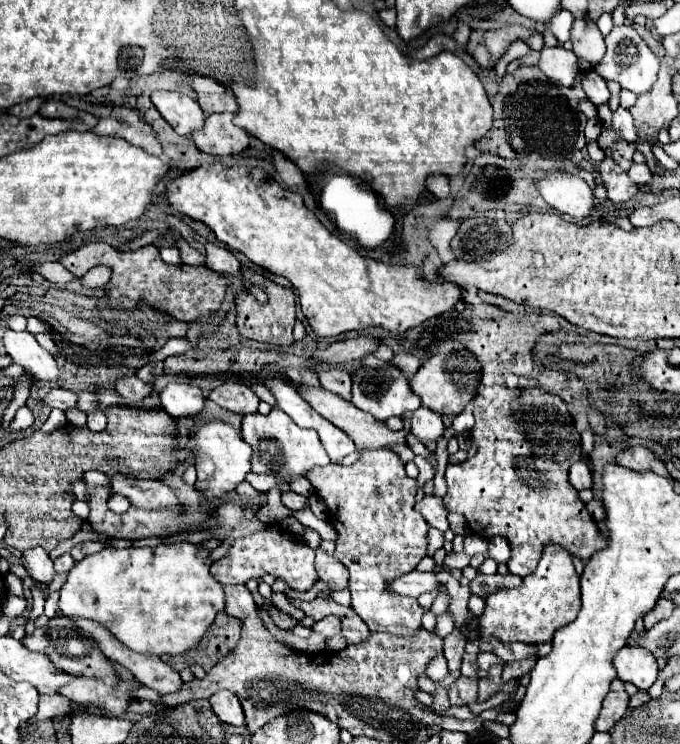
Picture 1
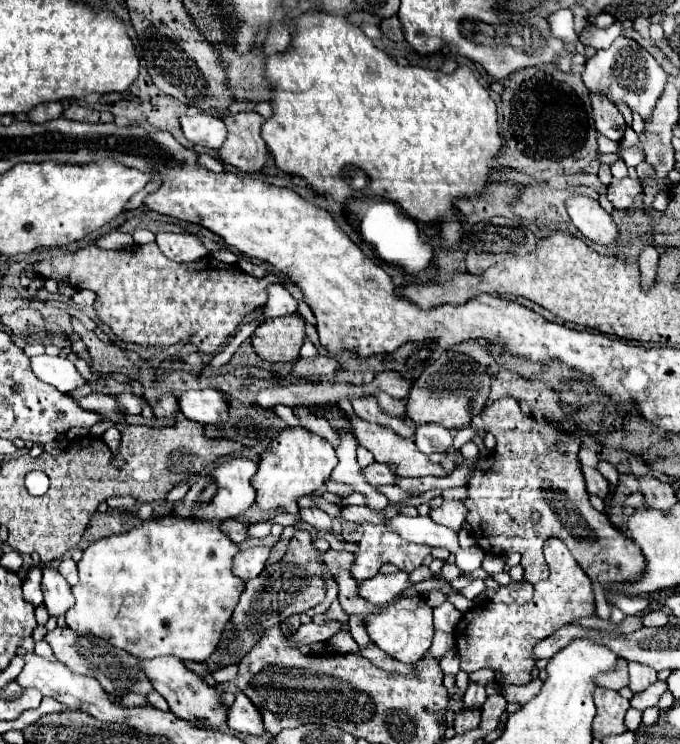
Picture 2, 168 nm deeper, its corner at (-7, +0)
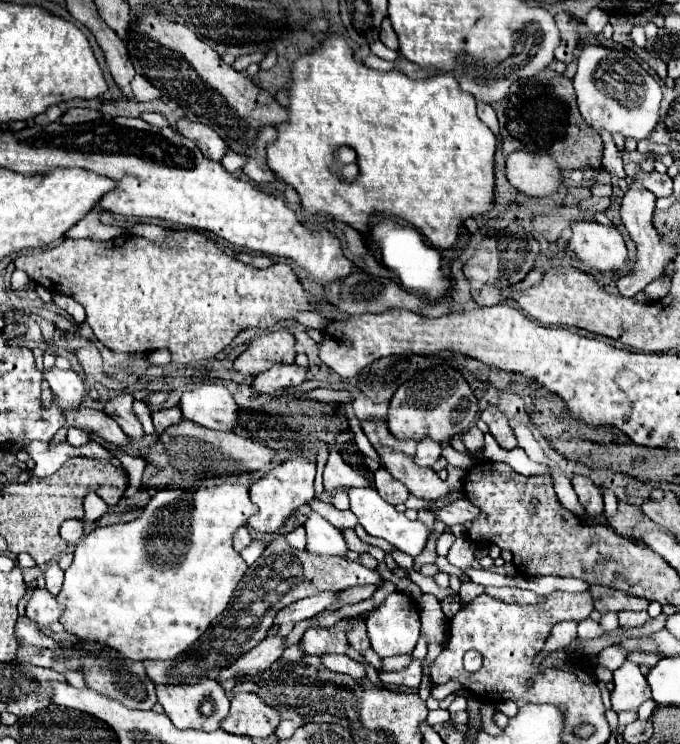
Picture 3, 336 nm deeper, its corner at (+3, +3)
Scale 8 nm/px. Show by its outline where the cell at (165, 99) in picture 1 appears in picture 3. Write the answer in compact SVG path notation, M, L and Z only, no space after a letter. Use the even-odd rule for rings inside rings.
M182 118L176 122L176 130L196 142L196 146L206 154L206 158L210 160L220 160L224 154L226 154L226 144L224 140L210 128L210 126L204 126L200 122L192 122L188 118Z

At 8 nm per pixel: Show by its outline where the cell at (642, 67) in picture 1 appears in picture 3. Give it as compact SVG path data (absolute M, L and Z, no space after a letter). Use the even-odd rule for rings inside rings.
M586 46L580 52L578 58L578 72L574 76L574 90L578 96L578 106L580 106L580 114L584 116L584 120L594 128L594 130L606 130L610 134L620 132L624 134L624 138L636 138L642 140L646 138L656 122L660 120L658 110L660 110L660 102L662 102L662 88L660 84L654 80L652 74L648 74L634 58L630 58L626 52L620 50L612 50L606 46Z

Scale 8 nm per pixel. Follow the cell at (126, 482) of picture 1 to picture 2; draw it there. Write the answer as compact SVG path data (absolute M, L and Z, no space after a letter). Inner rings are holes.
M236 519L234 521L224 521L222 529L234 543L242 543L242 541L248 539L248 527L244 523L236 521Z

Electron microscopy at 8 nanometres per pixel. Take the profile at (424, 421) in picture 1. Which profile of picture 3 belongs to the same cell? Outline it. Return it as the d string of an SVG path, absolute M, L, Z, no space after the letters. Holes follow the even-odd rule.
M422 438L418 440L416 446L416 464L420 466L432 466L440 456L440 444L432 442L432 438Z

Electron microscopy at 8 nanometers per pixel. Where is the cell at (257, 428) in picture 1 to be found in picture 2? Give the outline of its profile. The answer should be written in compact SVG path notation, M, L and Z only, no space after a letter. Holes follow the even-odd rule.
M290 427L278 433L278 437L268 447L268 455L262 455L258 473L254 477L254 489L258 493L256 505L262 511L280 509L286 513L298 513L298 497L314 495L322 489L332 469L336 467L338 457L334 447L322 437L304 431L300 427Z

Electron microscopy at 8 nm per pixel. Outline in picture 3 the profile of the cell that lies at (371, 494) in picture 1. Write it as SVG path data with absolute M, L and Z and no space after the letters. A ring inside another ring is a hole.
M399 591L388 595L374 612L368 614L366 624L368 624L370 644L380 658L402 656L402 654L414 652L414 646L420 636L420 614L416 610L416 604L408 595Z

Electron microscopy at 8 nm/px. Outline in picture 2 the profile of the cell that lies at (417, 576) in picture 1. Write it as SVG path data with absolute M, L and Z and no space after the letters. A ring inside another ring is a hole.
M398 571L394 575L378 573L376 577L364 581L362 585L358 585L358 595L362 599L366 599L368 603L380 605L384 601L392 601L398 593L402 593L408 587L412 587L412 583L408 581L406 571Z

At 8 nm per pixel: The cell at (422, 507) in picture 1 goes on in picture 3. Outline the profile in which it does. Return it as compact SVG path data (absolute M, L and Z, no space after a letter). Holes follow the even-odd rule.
M466 498L458 500L458 502L452 502L448 506L442 506L434 512L434 518L444 522L448 528L456 526L456 524L466 524L470 520L474 520L476 516L480 514L480 510L476 506L472 506Z

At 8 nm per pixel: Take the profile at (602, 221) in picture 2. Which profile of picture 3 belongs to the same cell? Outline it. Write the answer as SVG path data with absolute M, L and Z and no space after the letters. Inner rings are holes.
M572 220L572 254L576 254L586 266L600 272L616 272L628 258L626 244L616 226L604 226L600 222Z

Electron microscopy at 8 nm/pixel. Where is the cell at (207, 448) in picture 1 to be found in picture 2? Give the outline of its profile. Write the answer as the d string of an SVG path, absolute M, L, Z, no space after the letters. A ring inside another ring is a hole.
M230 457L226 463L212 469L208 477L200 477L184 495L182 505L170 513L178 519L176 533L162 533L162 519L152 519L126 533L90 543L78 563L80 581L72 587L76 603L66 613L68 627L82 635L92 633L112 647L124 649L140 659L174 655L180 661L206 661L214 653L224 625L230 621L246 589L246 583L232 573L232 559L240 549L222 533L220 523L244 515L246 509L254 505L256 491L252 487L252 477L256 469L258 465L250 459Z

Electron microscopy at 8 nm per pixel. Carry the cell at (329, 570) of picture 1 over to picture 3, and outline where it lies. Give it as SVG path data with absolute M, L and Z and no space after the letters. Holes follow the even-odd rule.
M354 618L354 620L348 620L350 628L348 628L348 642L354 646L354 650L362 652L366 648L370 648L370 642L368 642L368 636L366 636L366 622L364 618Z

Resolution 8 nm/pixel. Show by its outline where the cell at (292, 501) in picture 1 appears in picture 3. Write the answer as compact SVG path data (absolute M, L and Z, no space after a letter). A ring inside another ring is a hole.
M312 512L304 524L308 534L308 550L312 554L328 554L328 556L346 556L346 544L338 528L334 528L320 514Z

